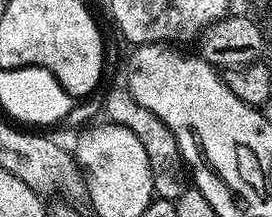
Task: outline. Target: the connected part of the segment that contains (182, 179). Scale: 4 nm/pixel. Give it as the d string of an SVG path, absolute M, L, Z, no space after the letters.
M120 85L105 94L102 115L107 122L117 123L130 129L130 133L134 133L134 137L142 141L142 149L146 149L146 157L150 157L152 193L155 198L174 201L182 197L182 193L186 193L186 189L190 186L190 175L185 168L184 159L180 156L176 139L157 115L150 113L150 109L142 109L136 104L127 86Z

